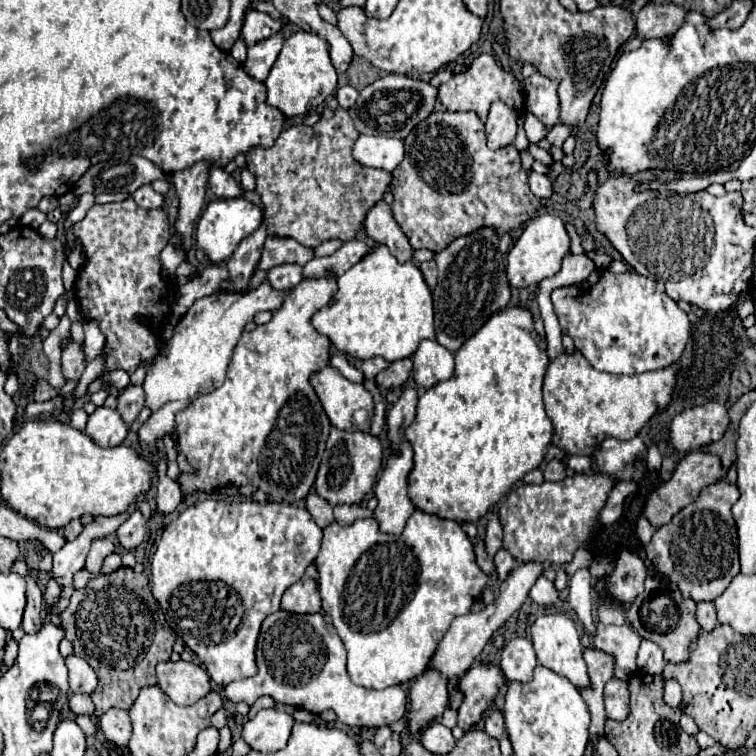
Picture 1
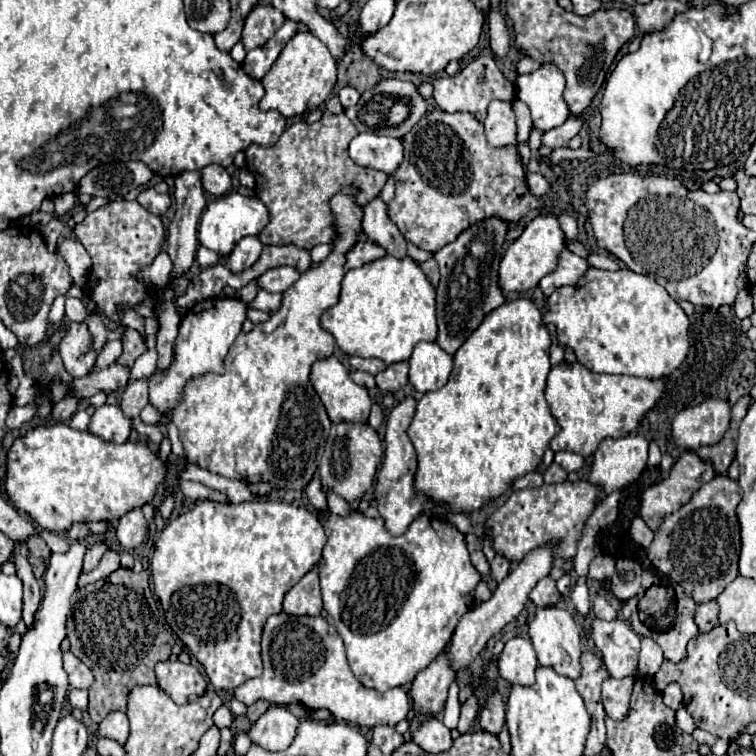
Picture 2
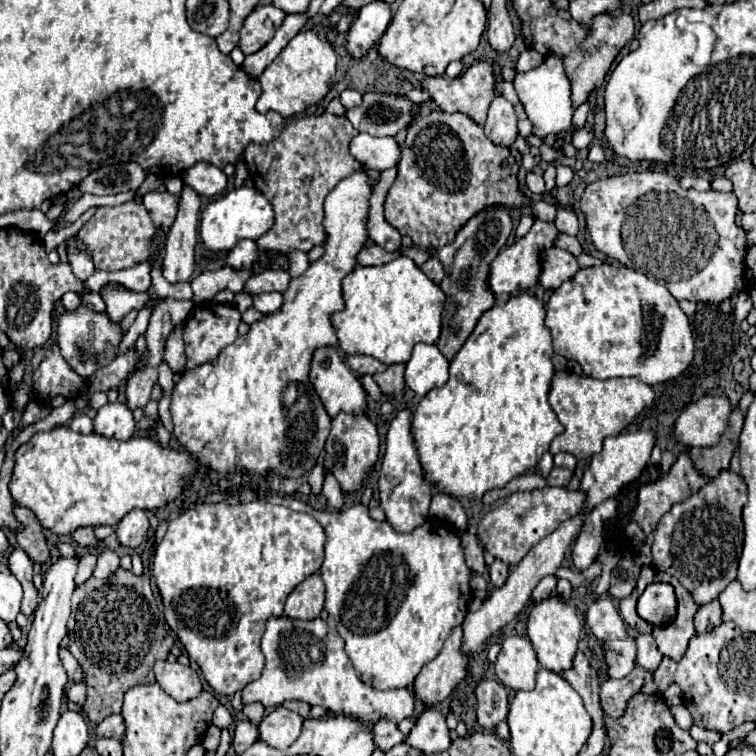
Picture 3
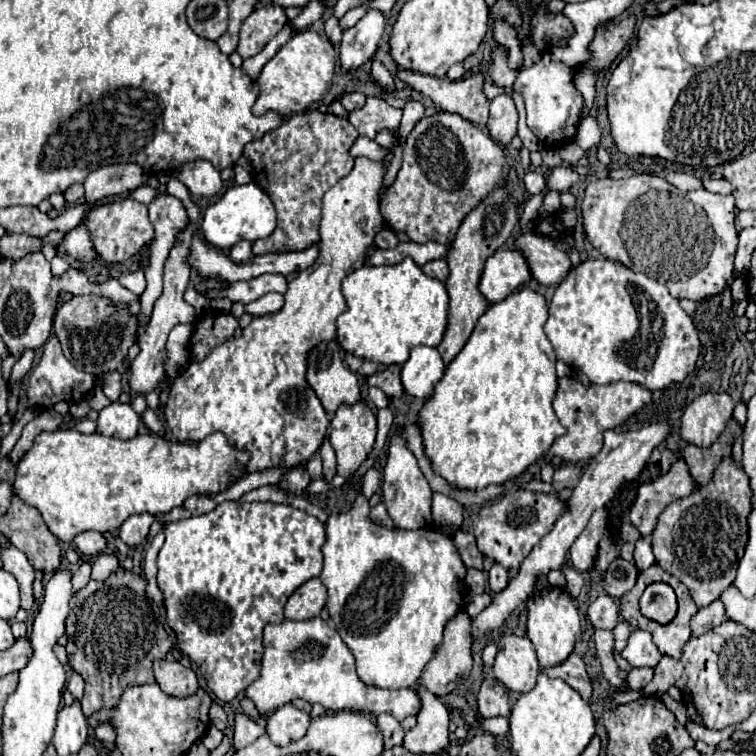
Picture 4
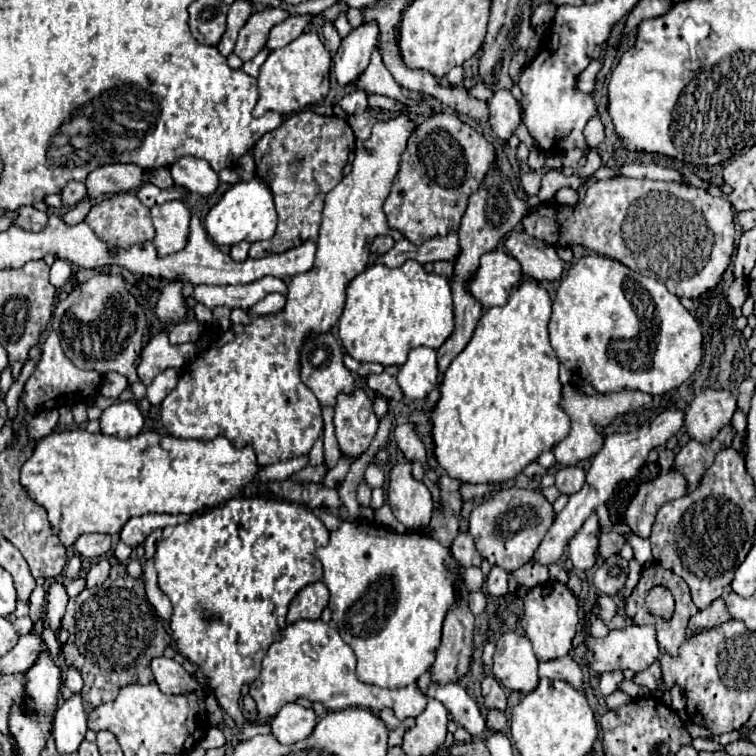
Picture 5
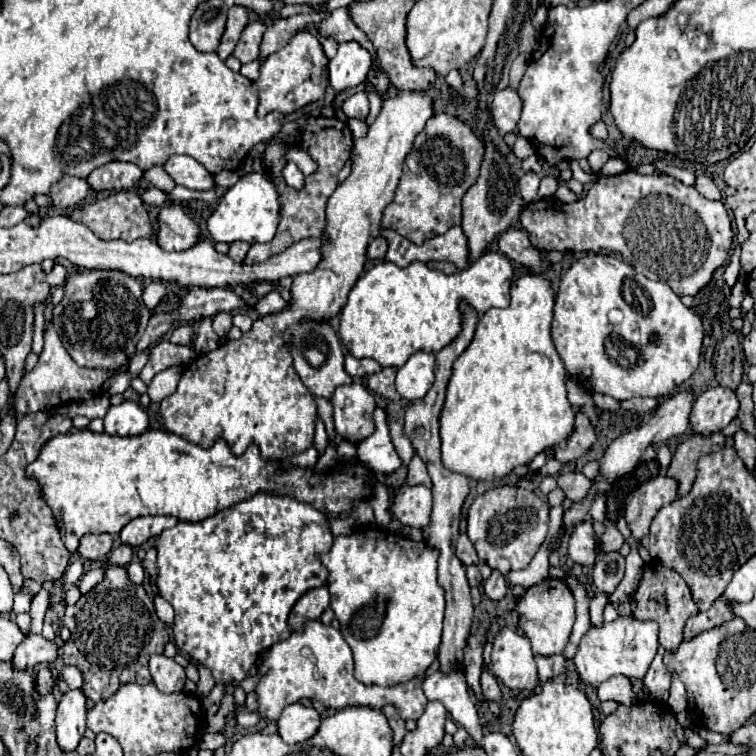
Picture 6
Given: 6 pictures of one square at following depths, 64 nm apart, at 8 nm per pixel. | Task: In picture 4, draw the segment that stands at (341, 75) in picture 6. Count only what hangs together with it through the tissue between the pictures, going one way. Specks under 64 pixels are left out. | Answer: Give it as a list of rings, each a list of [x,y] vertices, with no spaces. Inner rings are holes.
[[[372,8],[350,30],[342,34],[340,64],[344,72],[360,68],[366,60],[374,56],[378,40],[384,34],[384,28],[386,28],[386,14]]]

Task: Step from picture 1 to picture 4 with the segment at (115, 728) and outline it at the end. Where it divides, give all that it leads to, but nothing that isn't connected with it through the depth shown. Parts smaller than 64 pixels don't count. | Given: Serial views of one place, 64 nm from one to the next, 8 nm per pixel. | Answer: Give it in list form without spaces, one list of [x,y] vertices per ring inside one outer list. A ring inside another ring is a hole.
[[[104,722],[95,729],[95,737],[100,740],[100,742],[104,742],[104,744],[110,748],[110,746],[114,746],[116,730],[109,722]]]

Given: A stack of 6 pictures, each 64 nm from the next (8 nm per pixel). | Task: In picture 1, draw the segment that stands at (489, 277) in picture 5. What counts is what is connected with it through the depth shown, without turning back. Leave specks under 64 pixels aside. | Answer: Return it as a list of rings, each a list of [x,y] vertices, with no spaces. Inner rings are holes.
[[[542,214],[542,216],[532,218],[524,226],[522,236],[516,240],[516,244],[508,252],[506,272],[508,272],[510,286],[512,288],[532,286],[532,284],[540,284],[544,278],[554,276],[560,270],[560,264],[568,252],[570,252],[570,236],[566,232],[564,222],[558,216]]]

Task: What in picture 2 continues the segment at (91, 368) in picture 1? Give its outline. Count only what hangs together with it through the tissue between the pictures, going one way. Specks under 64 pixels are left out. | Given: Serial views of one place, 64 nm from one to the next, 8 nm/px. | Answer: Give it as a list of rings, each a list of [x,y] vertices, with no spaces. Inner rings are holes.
[[[114,340],[114,344],[108,342],[108,344],[100,350],[100,360],[96,360],[90,373],[107,368],[116,358],[118,358],[118,356],[120,356],[120,352],[122,352],[122,342],[120,342],[120,340]]]

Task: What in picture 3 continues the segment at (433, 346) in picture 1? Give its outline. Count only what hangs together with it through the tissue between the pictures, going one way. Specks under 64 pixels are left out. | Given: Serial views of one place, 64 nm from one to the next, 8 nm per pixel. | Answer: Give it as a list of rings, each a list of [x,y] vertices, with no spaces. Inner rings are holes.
[[[416,344],[406,364],[406,384],[418,396],[424,396],[432,388],[442,388],[448,382],[448,366],[450,362],[436,344]]]

